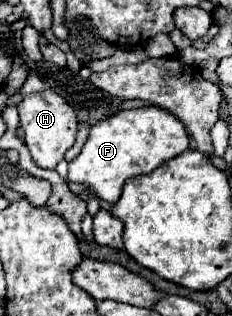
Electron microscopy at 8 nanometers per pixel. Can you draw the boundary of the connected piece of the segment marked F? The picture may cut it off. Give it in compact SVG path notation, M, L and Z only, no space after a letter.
M157 106L121 110L119 114L91 126L89 138L81 148L79 156L69 162L67 178L69 182L83 182L91 186L101 200L115 204L127 178L149 174L159 164L179 156L187 148L189 136L183 124L171 112Z

